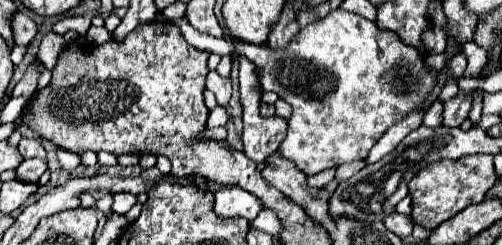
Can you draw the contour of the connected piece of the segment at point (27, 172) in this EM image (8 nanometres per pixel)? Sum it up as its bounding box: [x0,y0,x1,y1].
[16,158,46,184]

